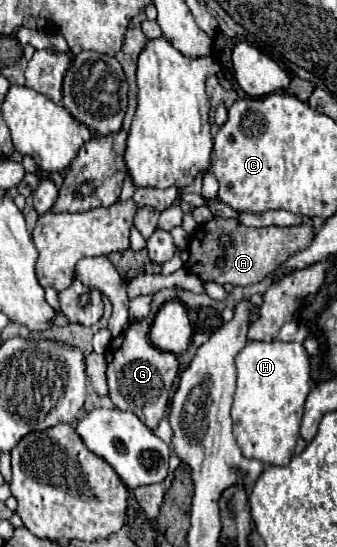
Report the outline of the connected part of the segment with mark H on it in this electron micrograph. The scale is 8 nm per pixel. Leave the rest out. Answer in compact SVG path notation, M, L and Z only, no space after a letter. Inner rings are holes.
M250 342L246 348L236 356L236 392L232 400L232 424L234 424L234 438L240 446L242 454L246 458L256 458L264 462L266 466L286 466L292 458L296 440L298 440L298 428L300 418L304 410L304 400L310 392L310 362L308 354L302 348L302 344L296 342Z

